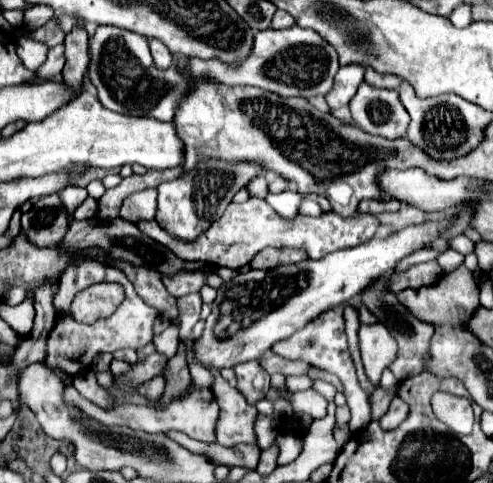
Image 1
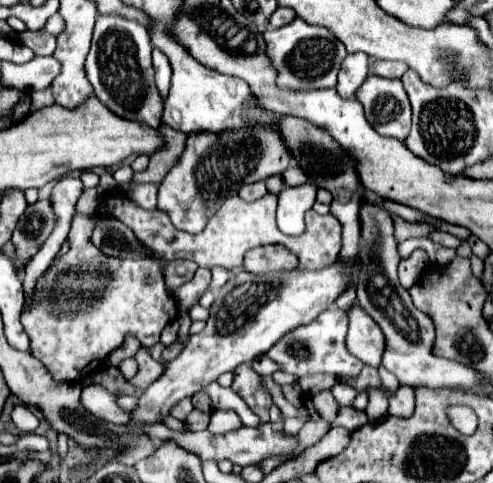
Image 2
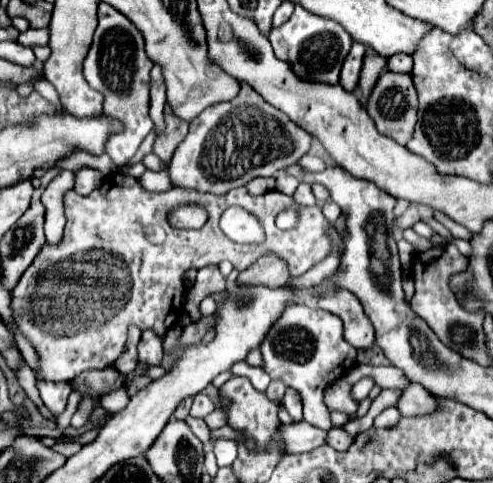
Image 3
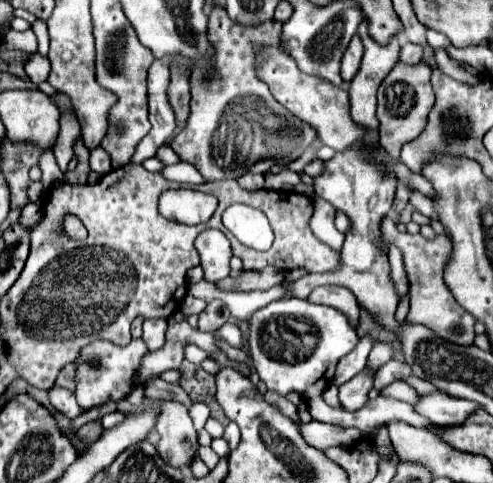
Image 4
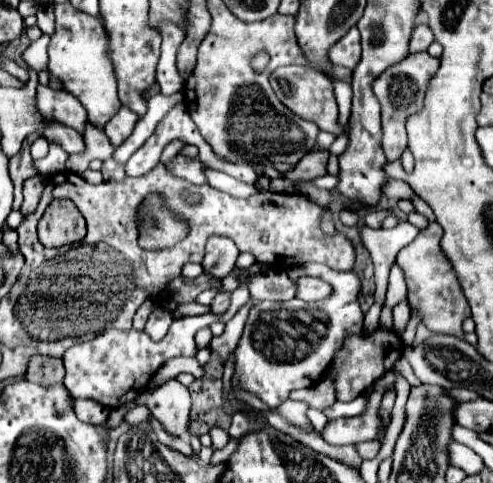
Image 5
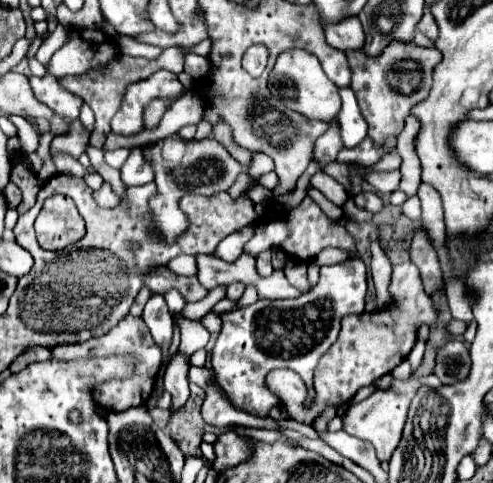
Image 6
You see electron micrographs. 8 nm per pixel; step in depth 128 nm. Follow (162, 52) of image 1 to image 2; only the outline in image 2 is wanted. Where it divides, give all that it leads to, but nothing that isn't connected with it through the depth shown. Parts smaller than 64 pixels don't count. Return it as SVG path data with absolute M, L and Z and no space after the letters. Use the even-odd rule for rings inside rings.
M154 48L152 58L154 58L154 70L156 70L156 88L158 88L160 96L166 98L168 88L170 88L170 74L172 74L170 64L168 64L166 56L158 48Z

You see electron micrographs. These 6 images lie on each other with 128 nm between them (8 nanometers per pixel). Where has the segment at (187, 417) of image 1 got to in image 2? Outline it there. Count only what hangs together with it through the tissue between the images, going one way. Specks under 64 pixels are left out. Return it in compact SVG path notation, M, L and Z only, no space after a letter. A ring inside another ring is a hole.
M194 410L188 418L186 418L186 424L190 430L204 430L208 426L208 420L210 420L210 414L202 414L198 410Z

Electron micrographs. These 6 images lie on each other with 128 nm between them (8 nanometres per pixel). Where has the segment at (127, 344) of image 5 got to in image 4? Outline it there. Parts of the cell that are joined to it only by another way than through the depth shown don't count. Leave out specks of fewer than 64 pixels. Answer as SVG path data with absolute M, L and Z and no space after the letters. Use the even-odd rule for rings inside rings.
M132 338L130 344L120 346L110 340L96 340L80 350L82 364L76 366L76 400L84 410L90 410L94 406L106 404L106 402L120 402L128 398L128 394L134 390L134 382L142 364L142 358L148 354L148 346L142 338ZM186 344L184 346L184 360L192 362L192 364L200 364L204 358L208 358L208 354L202 348L198 348L196 344Z

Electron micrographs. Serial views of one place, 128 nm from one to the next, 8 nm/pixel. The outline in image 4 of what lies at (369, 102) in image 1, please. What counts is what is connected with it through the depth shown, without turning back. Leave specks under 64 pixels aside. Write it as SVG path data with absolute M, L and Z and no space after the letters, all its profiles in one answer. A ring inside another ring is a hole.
M424 60L416 64L400 62L392 68L388 78L378 88L378 120L380 120L380 148L392 156L394 160L400 156L400 148L406 142L418 138L418 134L426 128L428 112L434 106L434 90L432 90L432 66Z

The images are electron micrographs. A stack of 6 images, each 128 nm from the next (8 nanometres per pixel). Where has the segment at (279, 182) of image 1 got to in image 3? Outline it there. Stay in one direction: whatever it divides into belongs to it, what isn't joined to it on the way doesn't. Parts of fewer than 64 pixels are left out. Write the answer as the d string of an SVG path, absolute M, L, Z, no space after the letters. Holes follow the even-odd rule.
M306 154L300 162L302 162L302 166L304 166L306 170L310 170L310 172L314 172L314 170L324 170L324 168L328 166L324 160L320 160L320 158L316 158L316 156L310 156L310 154Z

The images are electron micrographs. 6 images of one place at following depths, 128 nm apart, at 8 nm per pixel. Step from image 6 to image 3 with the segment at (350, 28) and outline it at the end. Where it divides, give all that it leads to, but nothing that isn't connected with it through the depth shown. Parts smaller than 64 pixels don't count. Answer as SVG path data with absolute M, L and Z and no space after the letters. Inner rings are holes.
M354 42L350 54L348 54L346 60L344 60L342 72L340 72L340 84L342 84L348 92L352 92L352 90L356 88L356 84L358 84L362 60L364 60L364 46L362 46L360 42Z

